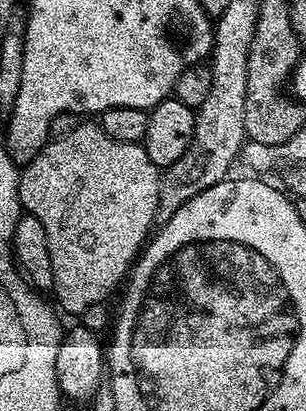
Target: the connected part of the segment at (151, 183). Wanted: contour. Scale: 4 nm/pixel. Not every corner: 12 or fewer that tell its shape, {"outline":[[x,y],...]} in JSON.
{"outline":[[82,120],[21,167],[70,314],[127,281],[163,171]]}

